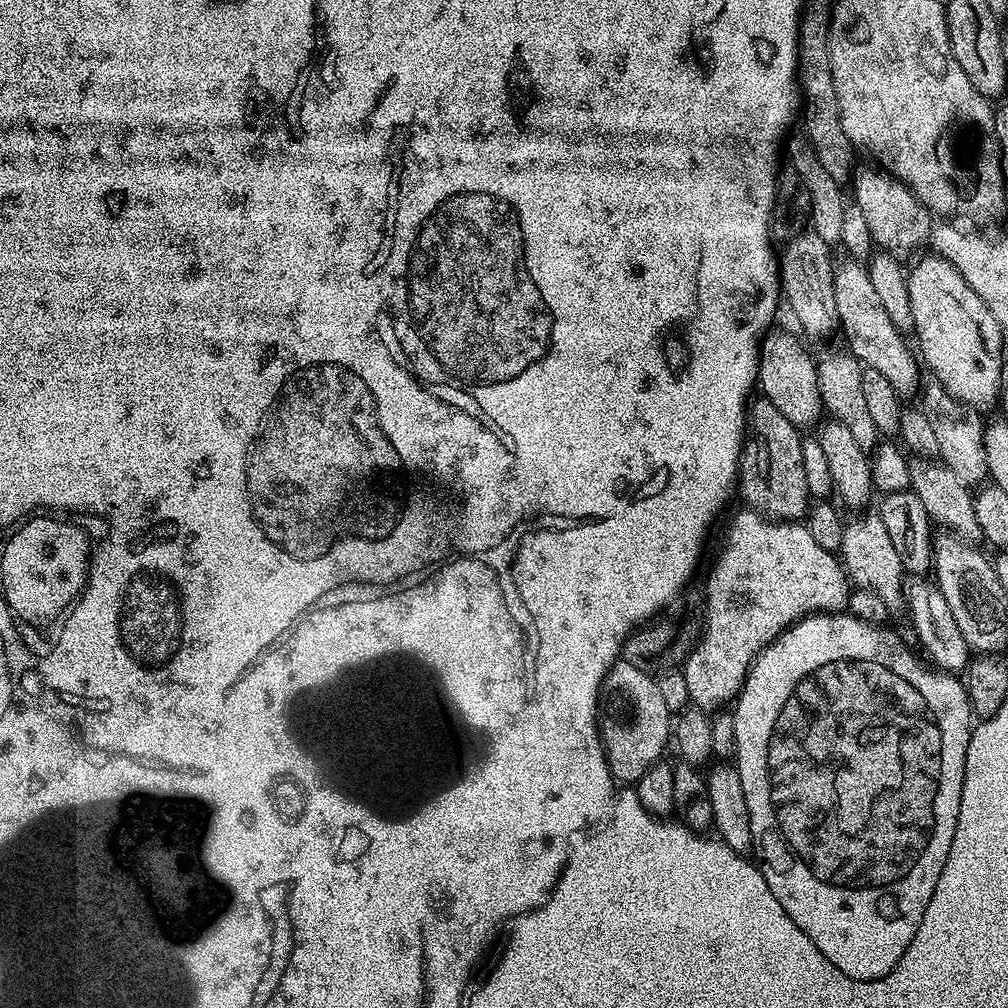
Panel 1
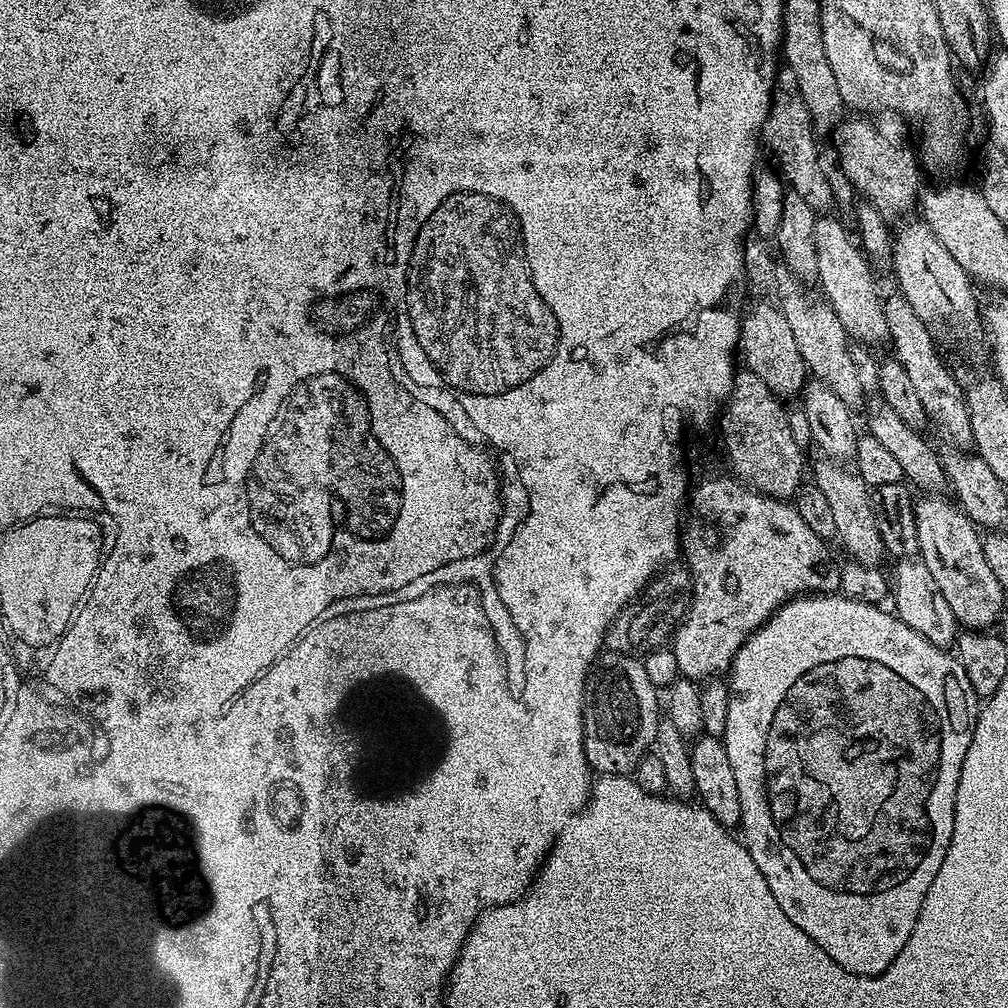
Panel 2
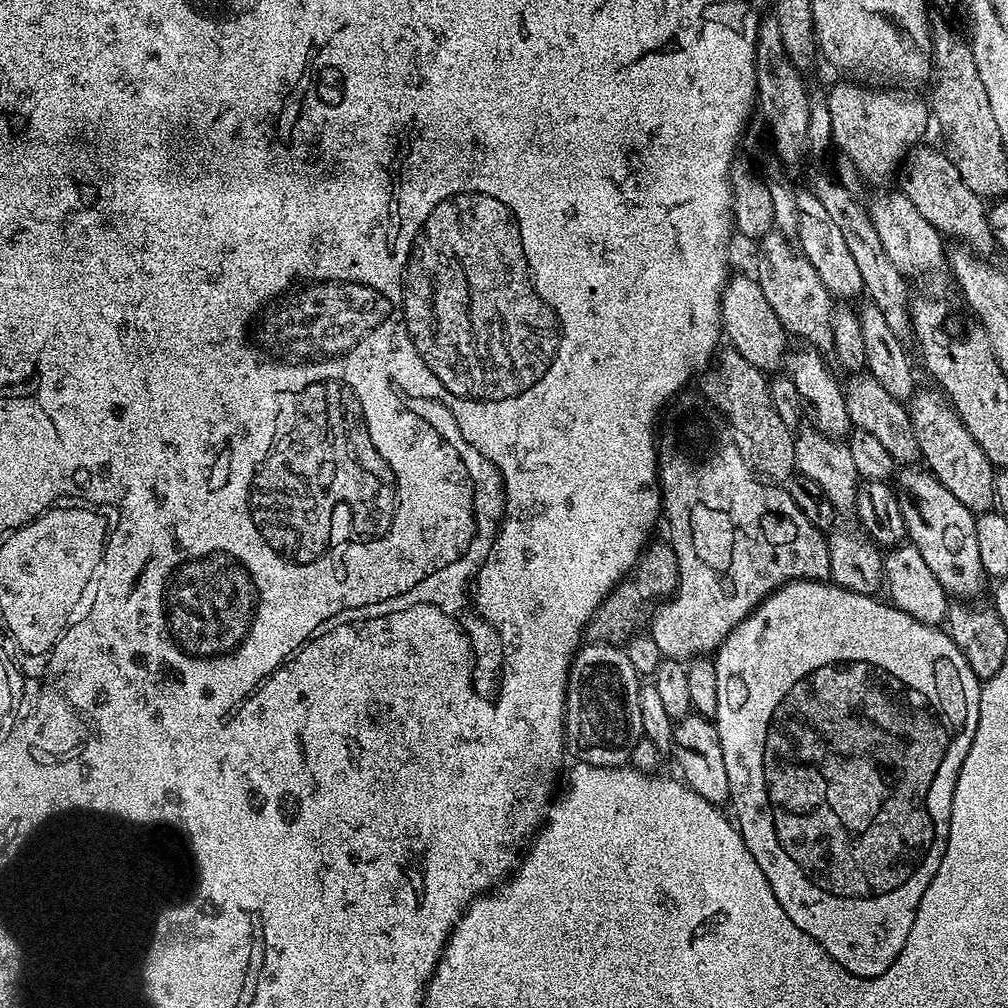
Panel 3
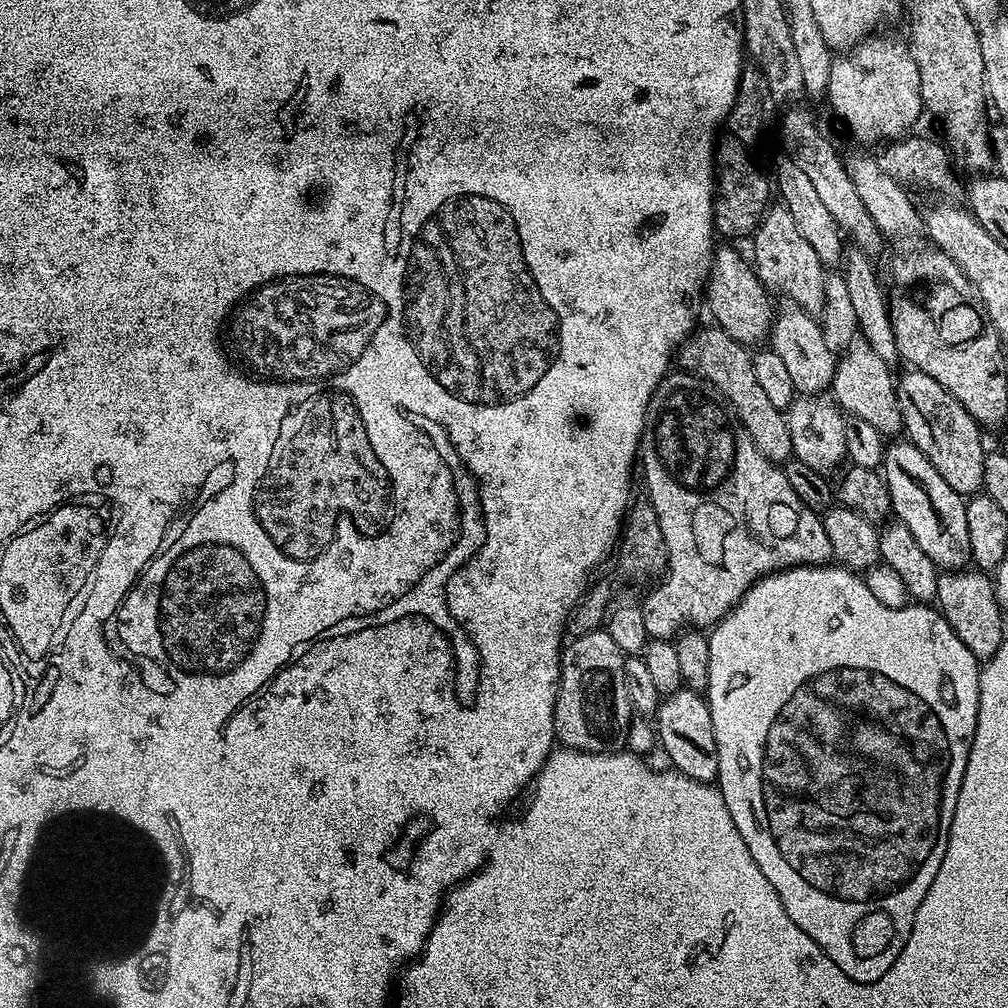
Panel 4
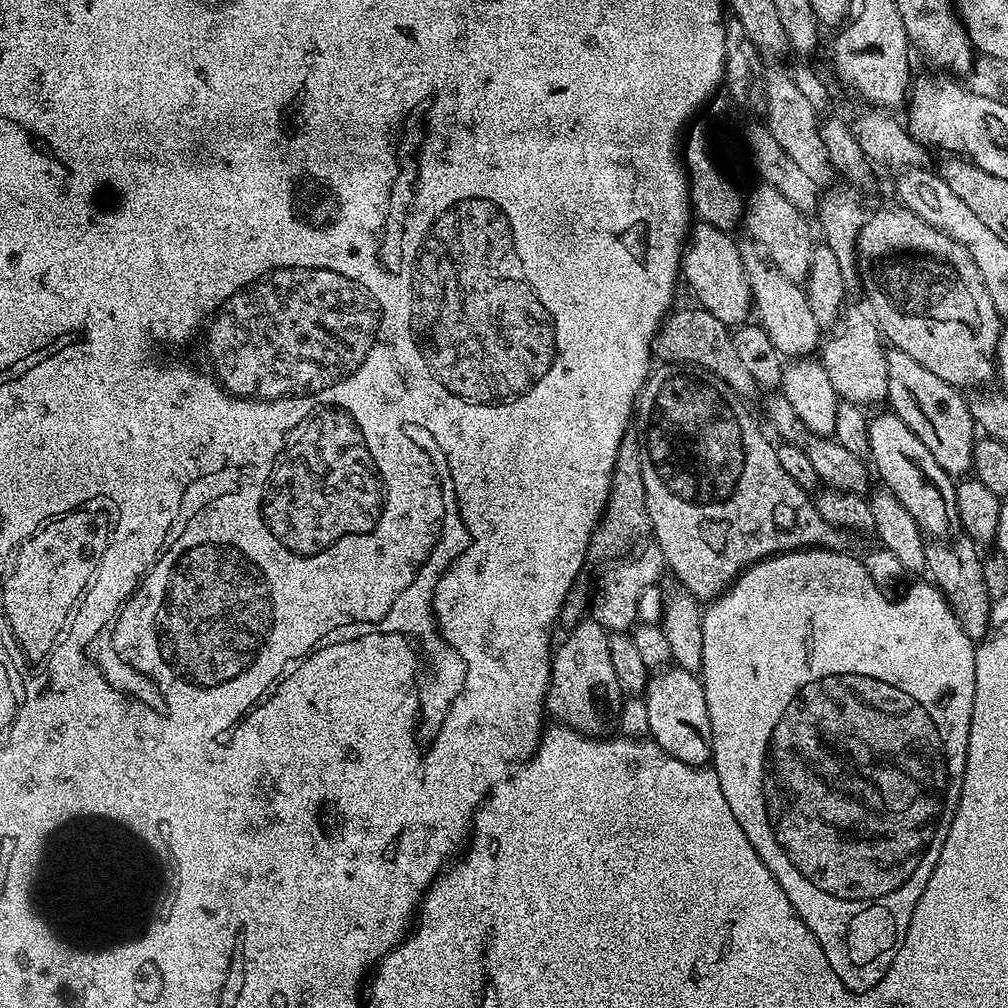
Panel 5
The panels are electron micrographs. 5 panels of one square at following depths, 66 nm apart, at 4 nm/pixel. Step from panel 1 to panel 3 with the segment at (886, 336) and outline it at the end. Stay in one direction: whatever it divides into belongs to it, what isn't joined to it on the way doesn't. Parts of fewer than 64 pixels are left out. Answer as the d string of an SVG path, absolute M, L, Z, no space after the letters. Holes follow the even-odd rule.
M807 190L797 191L798 198L798 230L795 239L798 241L798 247L805 256L808 257L810 266L818 270L818 278L826 286L826 290L832 293L833 297L842 299L841 301L851 301L851 296L861 295L864 292L864 283L862 274L858 274L858 265L854 263L854 254L850 254L849 247L842 239L842 230L838 230L838 222L830 219L830 214L818 202L815 191Z

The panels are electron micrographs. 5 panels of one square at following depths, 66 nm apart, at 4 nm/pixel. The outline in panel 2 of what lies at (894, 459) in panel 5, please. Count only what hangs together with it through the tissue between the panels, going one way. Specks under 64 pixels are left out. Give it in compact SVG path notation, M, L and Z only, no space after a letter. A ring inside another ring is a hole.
M924 494L915 501L919 559L923 560L926 570L930 570L934 582L938 582L938 590L942 590L950 610L954 610L957 625L968 630L991 629L1006 611L1006 590L986 563L977 525L961 507L944 498L940 494Z

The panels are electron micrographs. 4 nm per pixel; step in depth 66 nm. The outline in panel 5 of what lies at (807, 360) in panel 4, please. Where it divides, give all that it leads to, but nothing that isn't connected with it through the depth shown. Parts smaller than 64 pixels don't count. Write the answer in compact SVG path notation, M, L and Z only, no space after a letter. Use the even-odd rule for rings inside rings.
M745 251L744 273L750 282L754 301L754 316L759 326L768 332L770 341L784 358L808 358L821 347L822 329L814 318L805 296L805 289L797 281L786 278L759 251Z

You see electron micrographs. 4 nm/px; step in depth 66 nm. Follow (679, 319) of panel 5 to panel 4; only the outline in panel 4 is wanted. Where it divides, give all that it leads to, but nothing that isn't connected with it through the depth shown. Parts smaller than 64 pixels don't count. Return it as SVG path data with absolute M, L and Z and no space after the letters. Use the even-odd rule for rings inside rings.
M719 326L711 327L697 327L694 334L680 345L678 356L684 359L683 367L695 370L701 377L704 375L714 387L720 388L721 394L725 396L723 399L764 457L773 462L787 461L792 456L788 421L783 411L774 408L758 383L752 365L753 353L745 345L730 338L730 334L726 334Z

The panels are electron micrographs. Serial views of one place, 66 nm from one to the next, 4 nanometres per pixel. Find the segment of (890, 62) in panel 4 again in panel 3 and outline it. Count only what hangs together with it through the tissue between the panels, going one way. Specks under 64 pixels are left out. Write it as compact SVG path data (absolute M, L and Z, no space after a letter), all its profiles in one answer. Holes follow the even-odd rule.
M852 82L856 84L836 84L833 88L829 87L827 89L827 96L829 100L829 112L830 112L830 121L833 126L833 136L832 143L835 145L837 149L845 151L850 154L851 161L857 166L857 169L861 172L865 181L872 182L872 180L884 180L887 176L897 175L898 169L903 165L907 155L912 151L913 147L919 145L921 143L920 135L924 132L924 119L927 121L930 116L930 108L927 103L924 104L919 100L918 97L915 96L912 92L904 92L908 90L893 90L888 86L880 86L884 88L863 88L863 83L860 82Z

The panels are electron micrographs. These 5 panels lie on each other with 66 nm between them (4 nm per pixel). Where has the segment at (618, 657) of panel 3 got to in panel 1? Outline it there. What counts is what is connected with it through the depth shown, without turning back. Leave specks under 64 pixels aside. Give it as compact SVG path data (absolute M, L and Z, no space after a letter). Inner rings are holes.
M623 662L613 664L611 670L604 675L602 685L602 711L598 716L600 742L604 746L604 756L608 760L608 769L612 771L613 781L624 786L635 785L636 781L650 770L650 766L661 763L664 747L670 744L670 713L662 698L662 690L658 690L655 675Z

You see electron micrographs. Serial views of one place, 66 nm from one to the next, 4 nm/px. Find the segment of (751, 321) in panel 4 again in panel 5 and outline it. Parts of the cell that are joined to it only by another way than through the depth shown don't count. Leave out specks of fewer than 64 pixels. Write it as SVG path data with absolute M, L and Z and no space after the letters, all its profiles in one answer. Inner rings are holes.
M703 222L691 229L682 262L682 280L692 287L696 295L695 303L704 308L718 322L729 326L740 326L745 323L754 308L750 282L744 273L744 258L733 237L727 232L715 229Z

